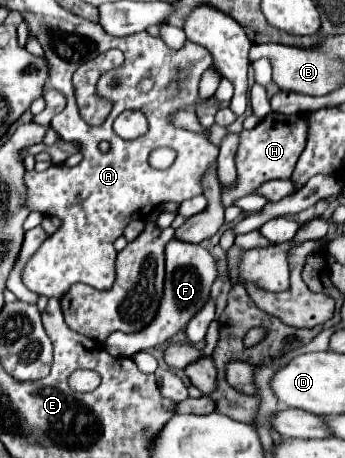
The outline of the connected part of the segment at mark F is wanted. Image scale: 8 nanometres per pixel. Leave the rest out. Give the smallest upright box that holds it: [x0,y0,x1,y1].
[105,239,217,357]

